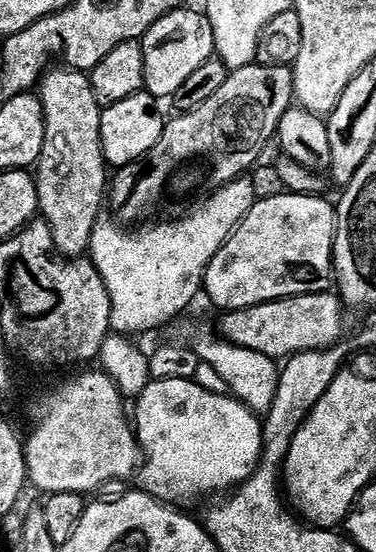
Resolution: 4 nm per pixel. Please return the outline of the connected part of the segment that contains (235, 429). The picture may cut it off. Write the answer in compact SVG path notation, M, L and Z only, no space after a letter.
M178 378L161 381L152 379L134 401L134 428L143 457L138 481L144 484L141 485L143 492L161 503L196 501L199 497L210 496L211 493L227 494L243 485L255 473L256 466L260 463L260 454L264 449L261 418L227 392L211 393L210 390L196 384L195 380Z

